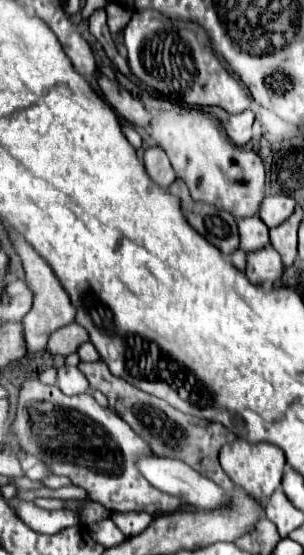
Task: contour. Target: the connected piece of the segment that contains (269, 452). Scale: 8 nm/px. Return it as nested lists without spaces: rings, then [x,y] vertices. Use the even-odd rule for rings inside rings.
[[[238,440],[238,442],[222,448],[222,452],[220,452],[220,464],[222,464],[224,472],[230,476],[230,480],[260,504],[266,504],[266,500],[272,496],[272,492],[280,486],[284,462],[286,462],[284,454],[276,446],[248,444],[246,440]]]

